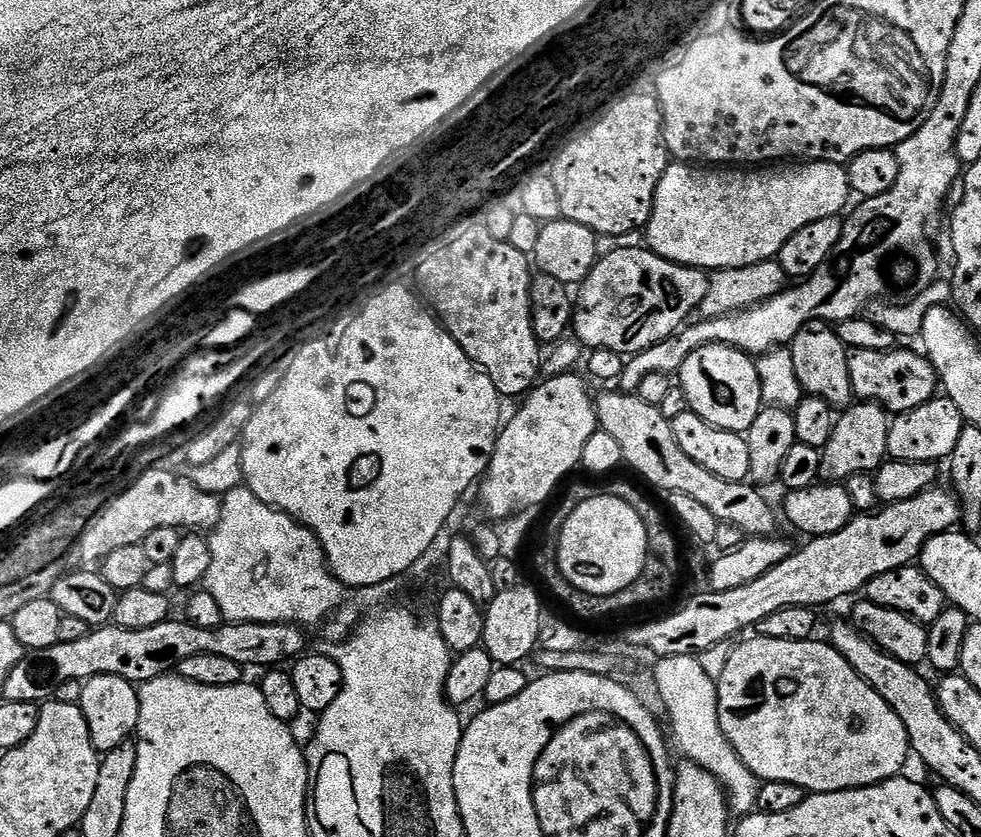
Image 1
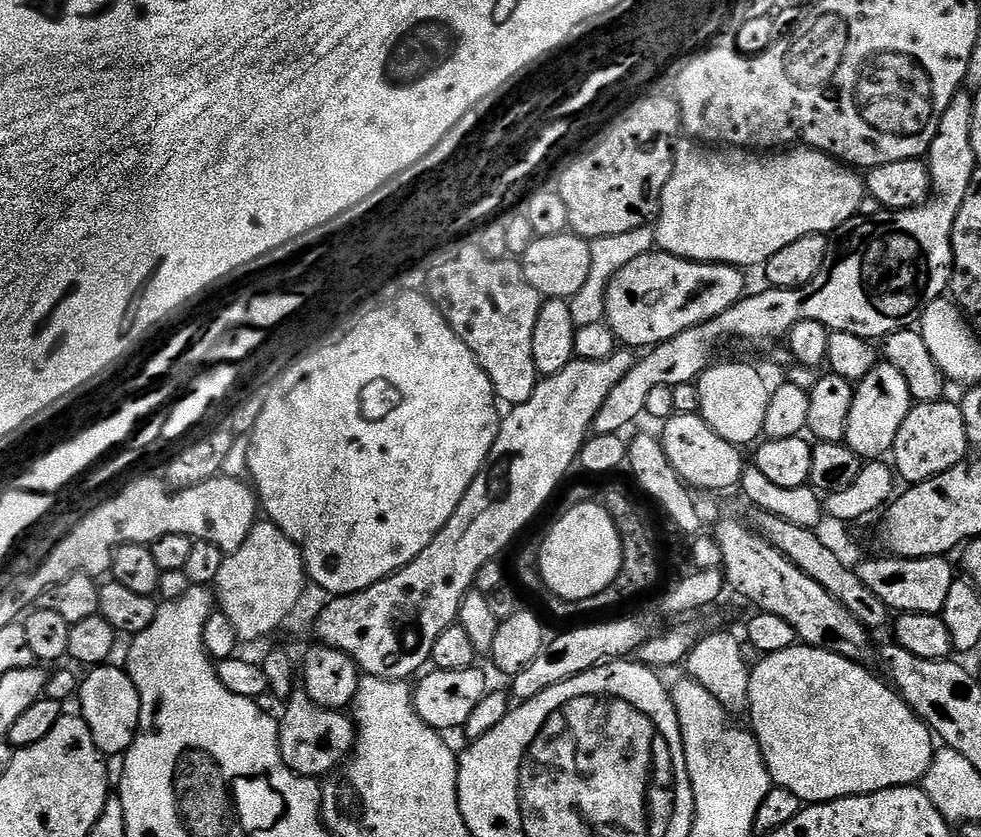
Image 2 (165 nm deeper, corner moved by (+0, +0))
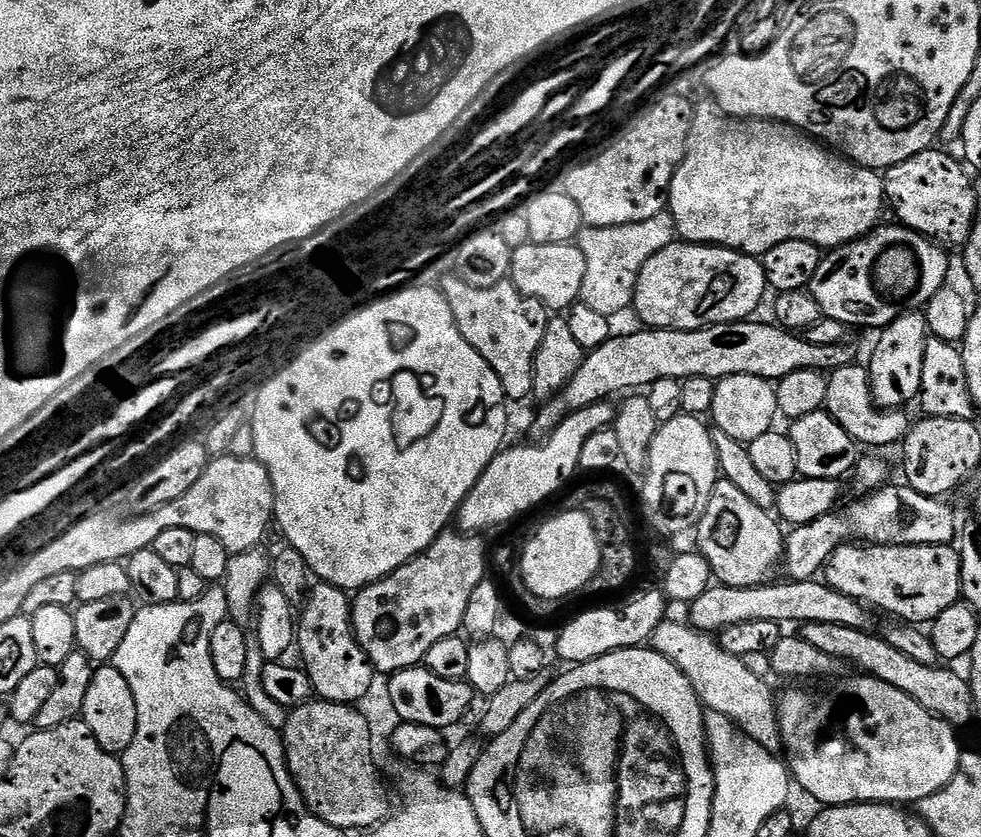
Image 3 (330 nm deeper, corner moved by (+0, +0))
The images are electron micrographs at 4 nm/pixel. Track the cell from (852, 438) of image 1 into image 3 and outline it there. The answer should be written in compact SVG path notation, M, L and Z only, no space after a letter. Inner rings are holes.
M919 311L905 312L894 322L890 322L879 333L880 341L876 344L876 349L872 352L872 361L867 361L866 367L870 386L872 387L872 398L876 402L877 408L885 410L903 409L903 404L908 404L917 399L922 386L922 362L924 361L924 343L930 339L928 331L928 321L924 319Z

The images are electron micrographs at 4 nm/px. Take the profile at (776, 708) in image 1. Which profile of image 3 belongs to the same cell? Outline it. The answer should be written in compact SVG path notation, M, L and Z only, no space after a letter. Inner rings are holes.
M856 674L841 686L836 712L822 697L792 688L779 693L776 717L791 779L795 783L797 780L820 806L870 803L912 806L917 800L930 798L930 794L942 790L960 765L962 745L953 725L926 711L910 694L867 674Z

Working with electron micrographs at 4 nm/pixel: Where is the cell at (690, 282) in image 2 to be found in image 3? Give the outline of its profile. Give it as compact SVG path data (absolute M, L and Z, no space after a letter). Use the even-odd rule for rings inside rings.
M673 242L670 246L658 250L658 254L654 254L654 258L650 258L646 266L642 266L642 274L638 274L638 286L632 299L632 308L641 320L641 325L693 332L715 324L737 324L739 320L749 319L753 315L751 312L763 302L764 292L768 291L764 265L757 257L735 252L733 248L711 244Z

